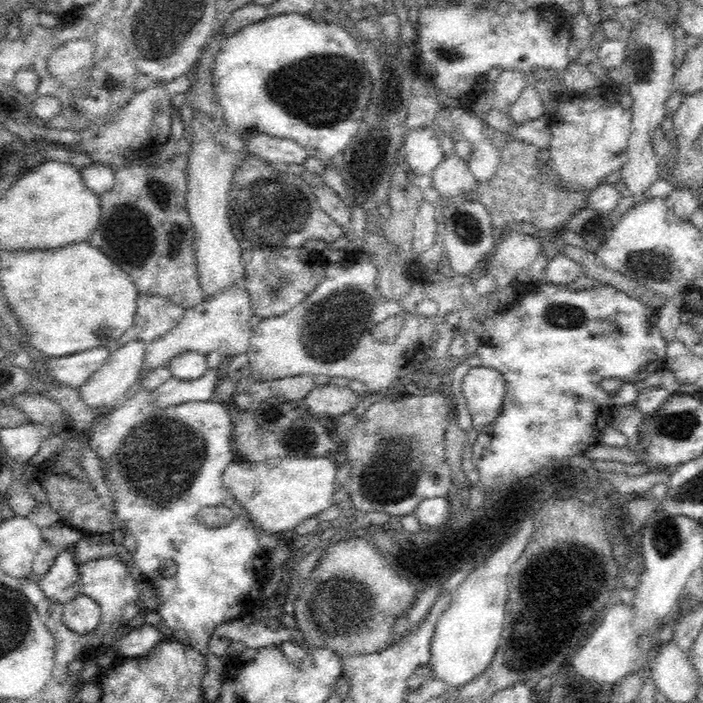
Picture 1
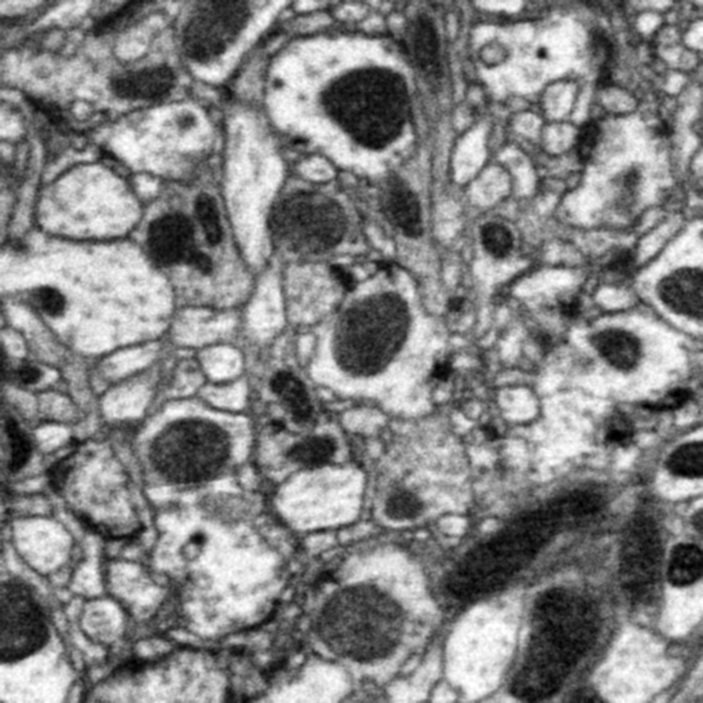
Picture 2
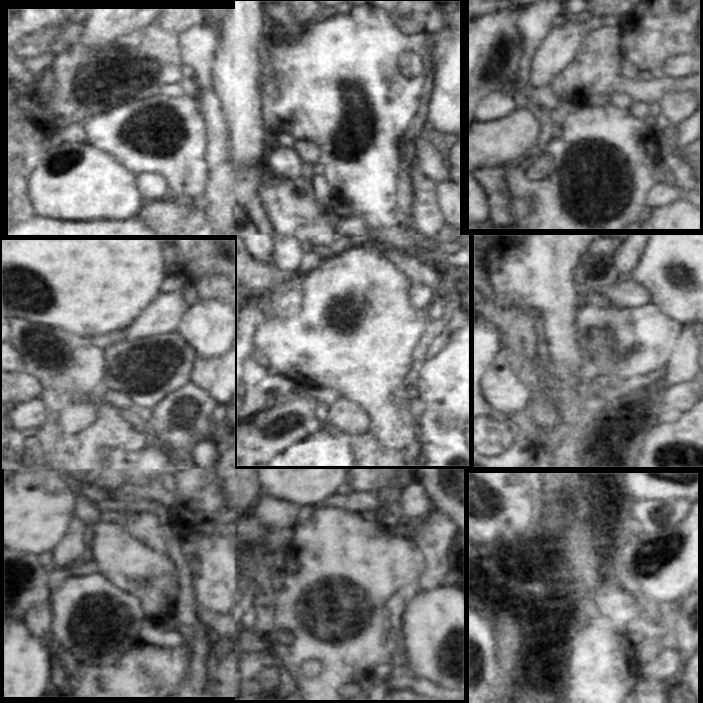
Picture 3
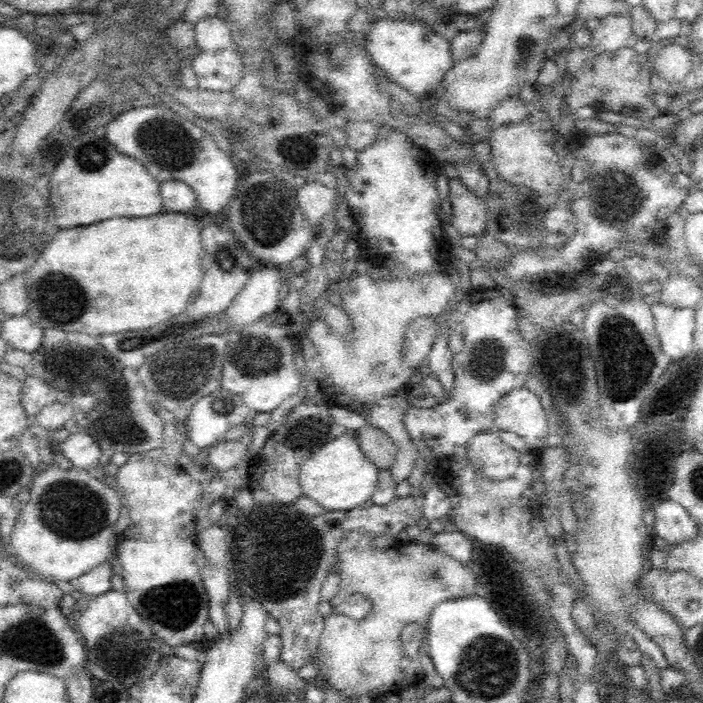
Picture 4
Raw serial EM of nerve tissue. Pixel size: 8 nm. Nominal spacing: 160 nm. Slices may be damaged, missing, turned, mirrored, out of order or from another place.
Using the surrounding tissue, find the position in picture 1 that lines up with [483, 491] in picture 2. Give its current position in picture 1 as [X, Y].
[458, 470]

